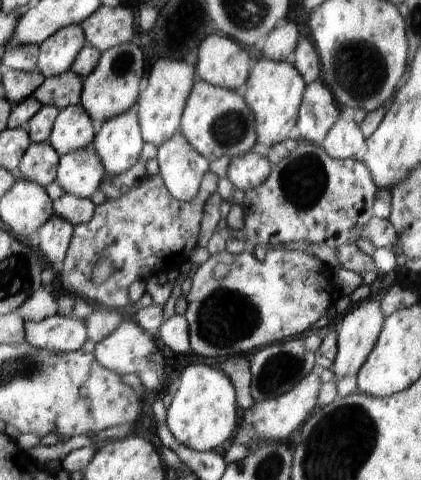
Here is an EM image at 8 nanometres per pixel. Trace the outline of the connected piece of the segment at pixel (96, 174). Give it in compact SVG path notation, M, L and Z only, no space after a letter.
M92 147L62 157L58 182L66 193L90 199L101 190L107 174L102 157Z

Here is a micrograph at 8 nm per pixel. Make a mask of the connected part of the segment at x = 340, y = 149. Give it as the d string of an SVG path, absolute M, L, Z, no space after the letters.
M340 117L330 130L330 134L323 140L322 148L328 152L328 156L334 159L344 160L347 158L356 158L364 150L365 138L360 132L352 117Z

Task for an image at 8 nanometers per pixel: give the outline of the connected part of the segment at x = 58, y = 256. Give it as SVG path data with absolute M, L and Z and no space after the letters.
M56 214L41 228L39 235L41 239L38 246L45 258L58 274L62 274L74 240L75 224Z

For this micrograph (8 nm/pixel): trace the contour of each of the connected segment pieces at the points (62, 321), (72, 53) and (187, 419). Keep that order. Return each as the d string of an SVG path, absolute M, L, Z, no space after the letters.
M58 314L42 322L27 323L27 342L41 349L52 349L57 353L81 351L90 339L89 336L87 321L78 317Z
M70 25L41 46L39 70L47 79L72 71L80 53L88 44L82 25Z
M203 364L186 368L174 387L174 400L167 421L176 438L196 452L221 451L231 443L238 424L237 396L233 380L220 369Z

